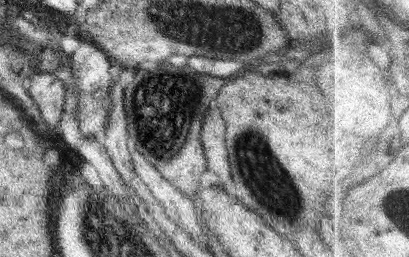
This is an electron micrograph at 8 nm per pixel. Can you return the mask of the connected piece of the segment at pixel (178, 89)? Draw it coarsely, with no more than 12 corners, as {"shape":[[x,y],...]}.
{"shape":[[164,62],[124,91],[128,133],[192,199],[227,80]]}

